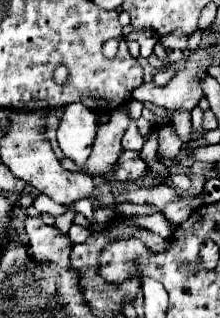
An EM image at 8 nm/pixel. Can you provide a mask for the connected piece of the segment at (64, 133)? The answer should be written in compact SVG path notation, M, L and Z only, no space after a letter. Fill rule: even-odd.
M81 102L67 104L61 124L57 128L59 148L77 166L85 166L97 134L97 116Z

